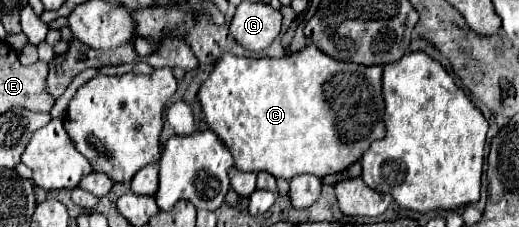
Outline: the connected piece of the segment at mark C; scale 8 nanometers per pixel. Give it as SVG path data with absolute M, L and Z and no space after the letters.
M307 46L295 54L287 54L283 58L241 58L233 54L221 56L209 74L209 78L201 84L197 92L197 100L201 104L201 110L205 114L207 128L215 132L215 136L227 146L227 150L233 154L235 168L241 172L269 172L275 178L295 178L299 174L313 174L317 178L323 178L327 174L337 174L349 168L353 162L357 162L371 146L373 140L385 136L383 132L383 98L381 98L381 66L353 66L347 62L337 62L333 58L327 58L325 54L319 54L315 46Z

